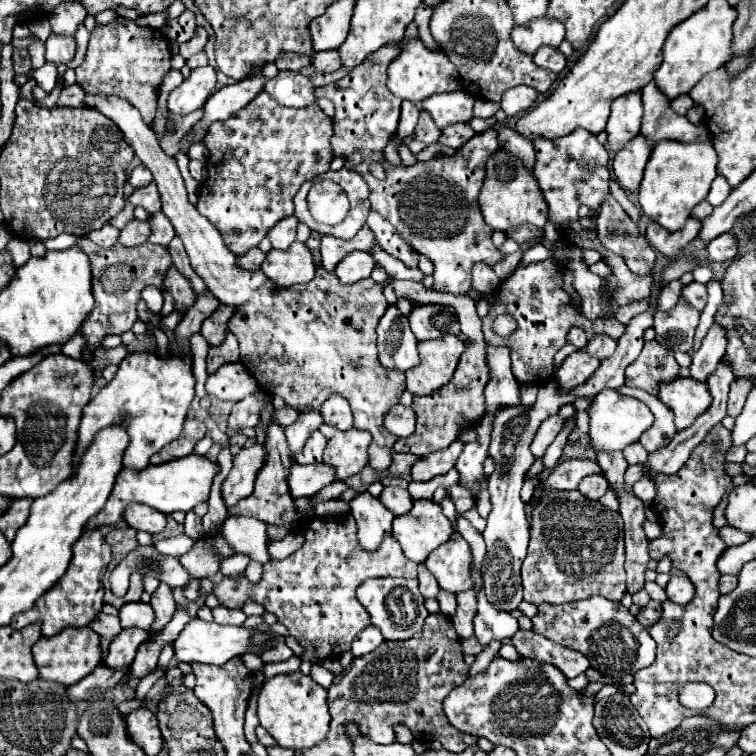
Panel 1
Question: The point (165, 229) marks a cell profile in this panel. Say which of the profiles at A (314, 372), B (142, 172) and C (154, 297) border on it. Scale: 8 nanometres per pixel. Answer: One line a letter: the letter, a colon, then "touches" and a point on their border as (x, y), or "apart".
A: touches (170, 222)
B: apart
C: apart

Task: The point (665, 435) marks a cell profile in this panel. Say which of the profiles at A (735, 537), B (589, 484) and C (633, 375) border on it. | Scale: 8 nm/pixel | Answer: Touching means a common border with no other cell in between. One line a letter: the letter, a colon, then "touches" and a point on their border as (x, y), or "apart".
A: apart
B: apart
C: touches (642, 390)

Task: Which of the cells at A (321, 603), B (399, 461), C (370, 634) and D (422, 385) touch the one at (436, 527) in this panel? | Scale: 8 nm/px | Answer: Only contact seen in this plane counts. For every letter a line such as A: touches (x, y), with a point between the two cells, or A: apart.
A: touches (402, 549)
B: apart
C: apart
D: apart

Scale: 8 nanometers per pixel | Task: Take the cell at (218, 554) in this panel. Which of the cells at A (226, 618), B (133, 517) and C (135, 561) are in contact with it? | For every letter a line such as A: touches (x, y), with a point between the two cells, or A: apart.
A: apart
B: apart
C: touches (184, 568)

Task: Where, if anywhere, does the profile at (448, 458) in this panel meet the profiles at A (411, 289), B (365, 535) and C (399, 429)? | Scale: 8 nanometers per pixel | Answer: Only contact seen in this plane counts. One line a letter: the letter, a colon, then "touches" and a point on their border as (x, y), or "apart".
A: touches (440, 449)
B: apart
C: apart

